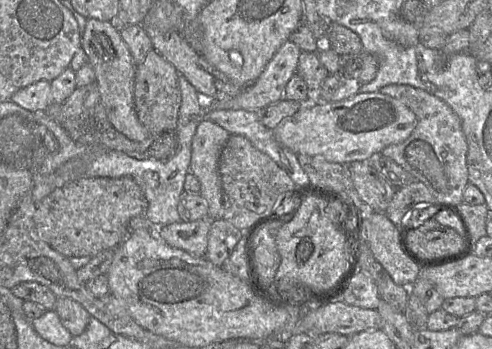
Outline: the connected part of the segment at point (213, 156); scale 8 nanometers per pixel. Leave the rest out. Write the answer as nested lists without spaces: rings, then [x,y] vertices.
[[[201,118],[191,142],[190,172],[200,182],[200,195],[206,200],[209,216],[221,219],[224,214],[218,162],[230,133],[208,118]]]

